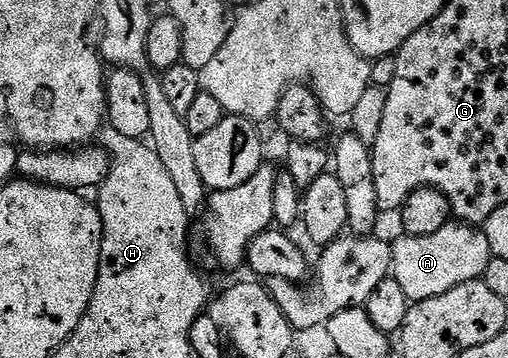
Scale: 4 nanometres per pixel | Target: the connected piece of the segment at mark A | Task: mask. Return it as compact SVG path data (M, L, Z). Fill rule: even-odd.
M451 221L444 229L424 237L403 234L392 243L392 277L412 301L448 293L461 283L481 279L488 261L492 258L485 230L461 221Z

